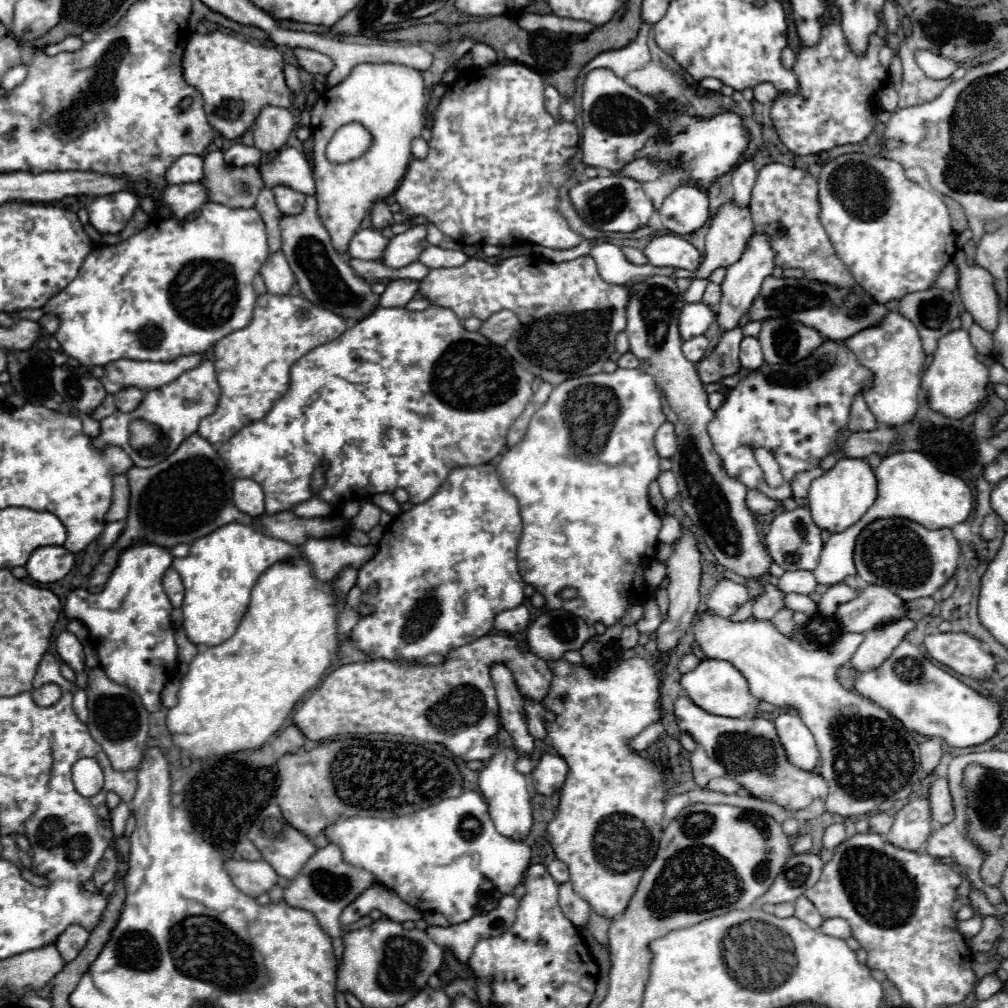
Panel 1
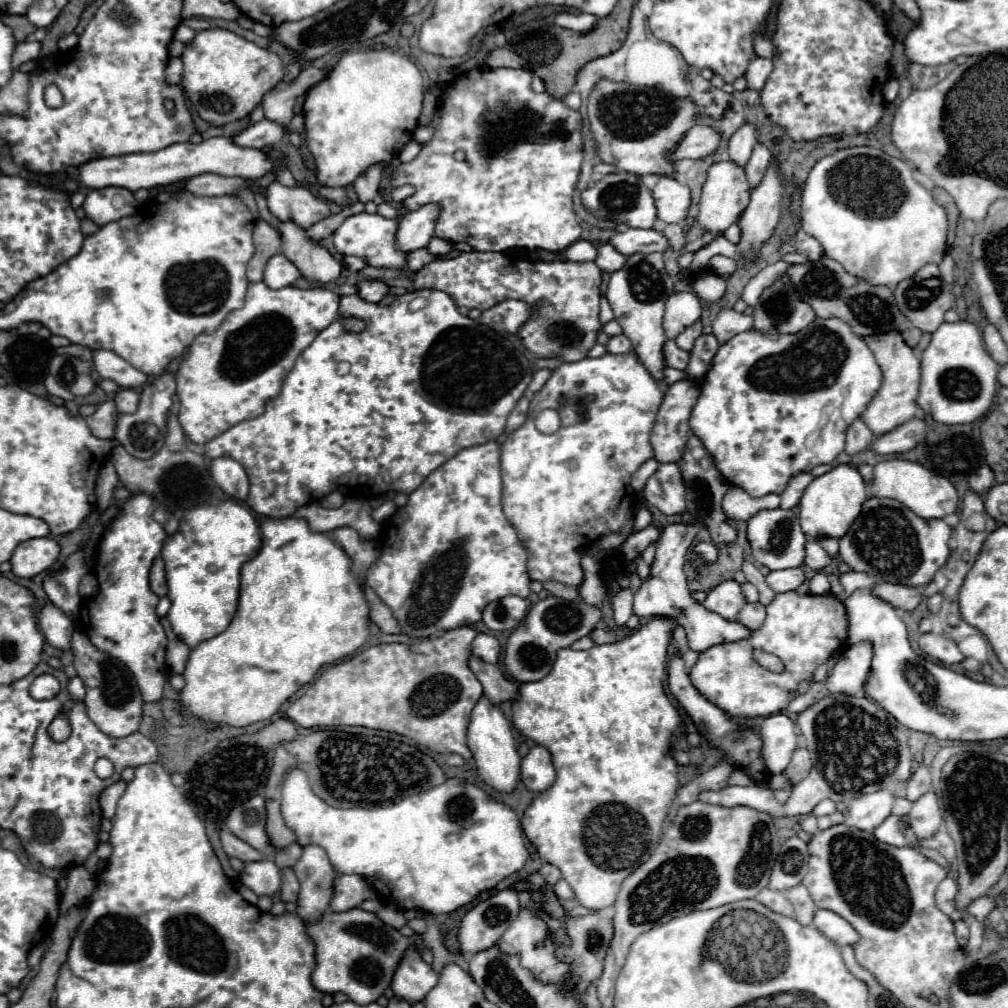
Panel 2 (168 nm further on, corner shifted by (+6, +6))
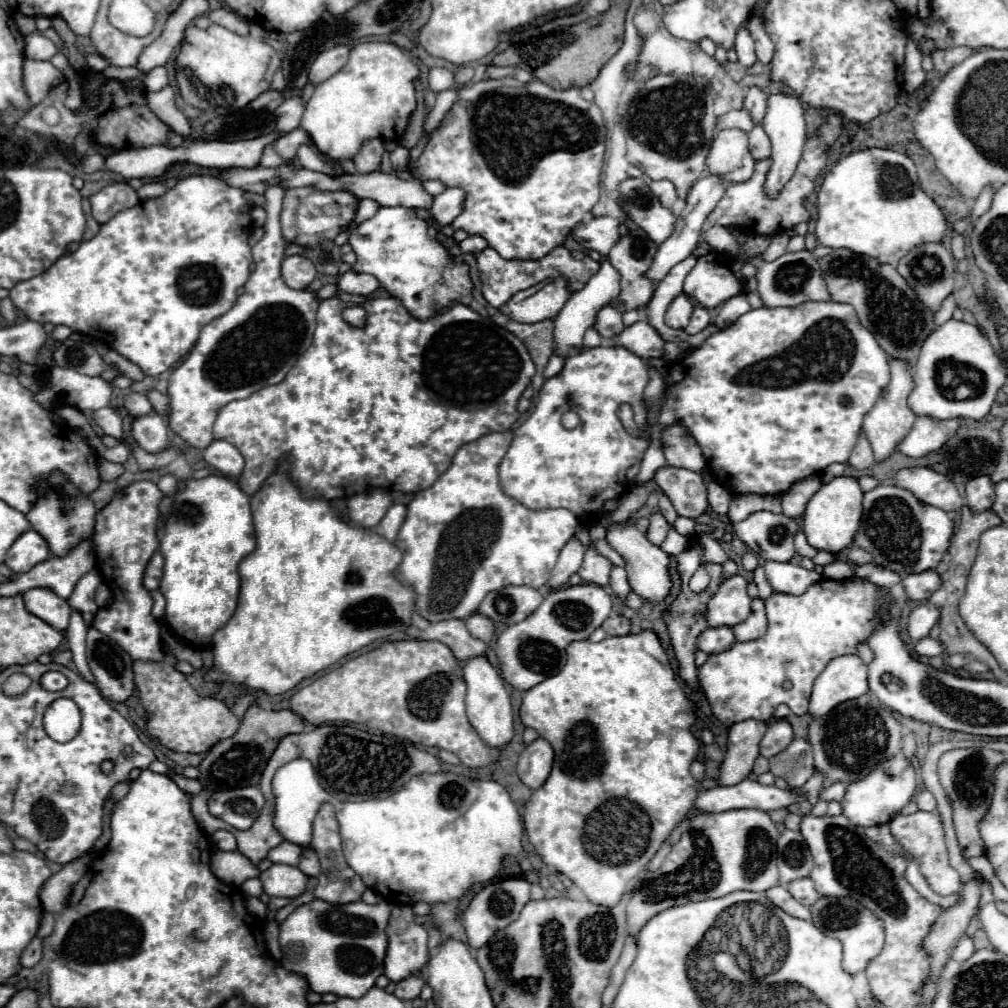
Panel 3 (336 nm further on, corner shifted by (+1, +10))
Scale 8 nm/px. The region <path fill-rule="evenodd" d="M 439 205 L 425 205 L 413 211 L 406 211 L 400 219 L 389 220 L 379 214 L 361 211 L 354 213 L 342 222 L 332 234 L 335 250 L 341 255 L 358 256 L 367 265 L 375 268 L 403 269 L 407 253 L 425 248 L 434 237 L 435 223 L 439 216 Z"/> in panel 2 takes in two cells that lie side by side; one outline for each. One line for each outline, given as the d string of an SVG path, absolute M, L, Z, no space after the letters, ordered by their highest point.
M425 205L413 211L406 211L398 219L395 246L403 253L425 248L434 237L435 223L439 216L439 205Z
M361 211L354 213L342 222L332 234L335 250L341 255L358 256L363 258L367 265L375 268L403 269L407 259L407 253L397 250L395 246L395 234L398 229L398 219L389 220L379 214L368 214Z

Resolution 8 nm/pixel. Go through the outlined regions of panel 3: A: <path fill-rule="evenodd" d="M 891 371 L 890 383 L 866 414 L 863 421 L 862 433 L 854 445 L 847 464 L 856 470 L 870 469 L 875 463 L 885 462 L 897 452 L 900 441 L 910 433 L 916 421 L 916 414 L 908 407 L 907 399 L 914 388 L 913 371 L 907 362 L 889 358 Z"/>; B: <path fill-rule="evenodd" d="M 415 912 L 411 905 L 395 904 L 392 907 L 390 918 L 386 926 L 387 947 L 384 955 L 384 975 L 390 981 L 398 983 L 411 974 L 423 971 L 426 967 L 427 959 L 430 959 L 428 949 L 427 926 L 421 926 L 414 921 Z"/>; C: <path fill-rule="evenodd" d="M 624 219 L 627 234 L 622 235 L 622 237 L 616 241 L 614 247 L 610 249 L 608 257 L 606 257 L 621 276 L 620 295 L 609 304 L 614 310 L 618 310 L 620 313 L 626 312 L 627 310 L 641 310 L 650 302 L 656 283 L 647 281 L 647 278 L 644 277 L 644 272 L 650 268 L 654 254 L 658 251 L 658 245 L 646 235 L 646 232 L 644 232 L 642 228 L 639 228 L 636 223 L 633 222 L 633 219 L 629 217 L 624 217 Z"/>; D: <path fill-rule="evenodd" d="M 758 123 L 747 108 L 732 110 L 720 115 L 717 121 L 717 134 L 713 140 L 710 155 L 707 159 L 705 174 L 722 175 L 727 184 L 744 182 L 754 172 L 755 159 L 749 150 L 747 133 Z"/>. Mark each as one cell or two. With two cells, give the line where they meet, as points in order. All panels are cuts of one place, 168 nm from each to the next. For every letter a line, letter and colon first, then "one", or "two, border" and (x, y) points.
A: two, border (862, 433), (870, 446), (875, 462)
B: one
C: one
D: two, border (717, 131), (723, 126), (737, 126), (746, 133)

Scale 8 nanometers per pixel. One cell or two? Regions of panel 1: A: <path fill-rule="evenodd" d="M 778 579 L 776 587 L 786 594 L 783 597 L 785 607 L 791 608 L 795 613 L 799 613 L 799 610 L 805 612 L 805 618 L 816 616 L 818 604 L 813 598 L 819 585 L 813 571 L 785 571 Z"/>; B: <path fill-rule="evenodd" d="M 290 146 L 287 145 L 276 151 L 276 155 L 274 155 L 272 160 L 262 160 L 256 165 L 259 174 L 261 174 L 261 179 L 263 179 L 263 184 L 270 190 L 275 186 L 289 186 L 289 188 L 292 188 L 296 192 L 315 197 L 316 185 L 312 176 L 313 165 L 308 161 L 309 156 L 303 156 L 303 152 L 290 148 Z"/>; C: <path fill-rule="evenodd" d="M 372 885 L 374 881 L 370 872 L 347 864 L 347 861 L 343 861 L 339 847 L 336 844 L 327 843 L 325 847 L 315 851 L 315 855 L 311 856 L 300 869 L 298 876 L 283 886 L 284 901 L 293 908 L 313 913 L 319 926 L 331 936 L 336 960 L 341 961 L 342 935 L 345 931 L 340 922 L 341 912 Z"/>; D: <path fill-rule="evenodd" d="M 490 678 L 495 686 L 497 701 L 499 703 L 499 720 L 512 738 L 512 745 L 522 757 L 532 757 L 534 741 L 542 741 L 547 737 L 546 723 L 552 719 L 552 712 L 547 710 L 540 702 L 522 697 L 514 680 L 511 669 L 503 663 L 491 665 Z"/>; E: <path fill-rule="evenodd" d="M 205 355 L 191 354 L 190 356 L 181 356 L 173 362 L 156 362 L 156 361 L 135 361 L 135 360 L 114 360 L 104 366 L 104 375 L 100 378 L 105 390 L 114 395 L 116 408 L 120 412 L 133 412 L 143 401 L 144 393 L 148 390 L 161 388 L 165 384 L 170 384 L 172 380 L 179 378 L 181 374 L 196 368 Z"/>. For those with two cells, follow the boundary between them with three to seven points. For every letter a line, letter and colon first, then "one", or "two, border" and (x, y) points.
A: two, border (786, 594), (788, 592), (796, 592), (813, 596)
B: one
C: one
D: two, border (523, 697), (526, 729), (534, 740)
E: two, border (144, 392), (139, 387), (128, 386), (113, 394)

